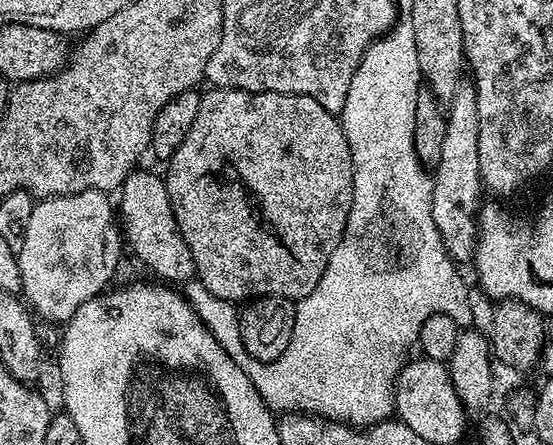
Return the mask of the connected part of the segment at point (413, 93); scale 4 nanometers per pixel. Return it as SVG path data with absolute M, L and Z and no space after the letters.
M400 21L393 26L386 35L380 36L375 43L370 44L354 77L350 81L350 89L346 93L344 107L338 113L340 124L344 127L346 141L350 145L352 154L352 172L354 173L354 193L350 205L350 217L346 221L346 229L342 233L342 241L338 241L338 249L330 253L330 261L314 289L306 298L295 304L296 316L290 333L290 343L278 357L269 363L253 360L250 362L249 377L254 389L262 397L262 401L274 413L299 413L301 415L319 415L321 419L332 419L336 423L346 423L350 427L363 429L374 423L385 422L394 411L394 392L396 379L400 370L409 358L408 350L420 338L420 329L430 317L435 315L449 315L457 328L468 329L472 323L472 299L468 296L468 287L460 276L457 264L449 257L444 248L442 237L438 233L438 225L434 225L432 212L432 175L414 153L414 105L418 101L418 93L422 90L422 80L418 69L418 49L414 49L414 33L412 25L407 21Z

